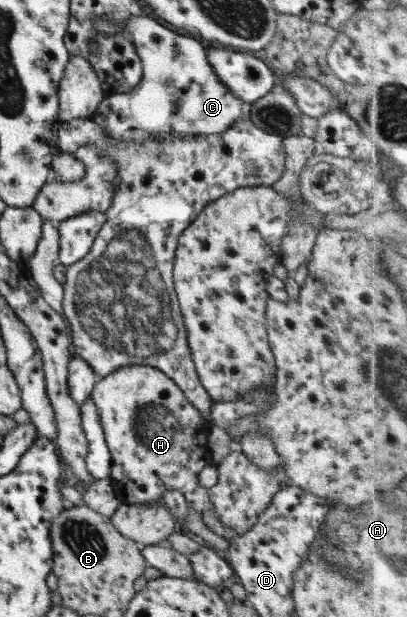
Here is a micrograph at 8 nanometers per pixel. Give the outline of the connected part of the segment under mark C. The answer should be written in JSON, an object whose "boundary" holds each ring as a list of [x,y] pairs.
{"boundary":[[[147,16],[130,19],[123,29],[128,30],[140,56],[143,77],[132,91],[105,96],[90,116],[94,123],[104,125],[108,139],[116,143],[145,142],[147,138],[163,139],[171,134],[222,133],[232,123],[249,119],[248,113],[242,111],[244,101],[234,96],[215,75],[201,40],[174,33]]]}

